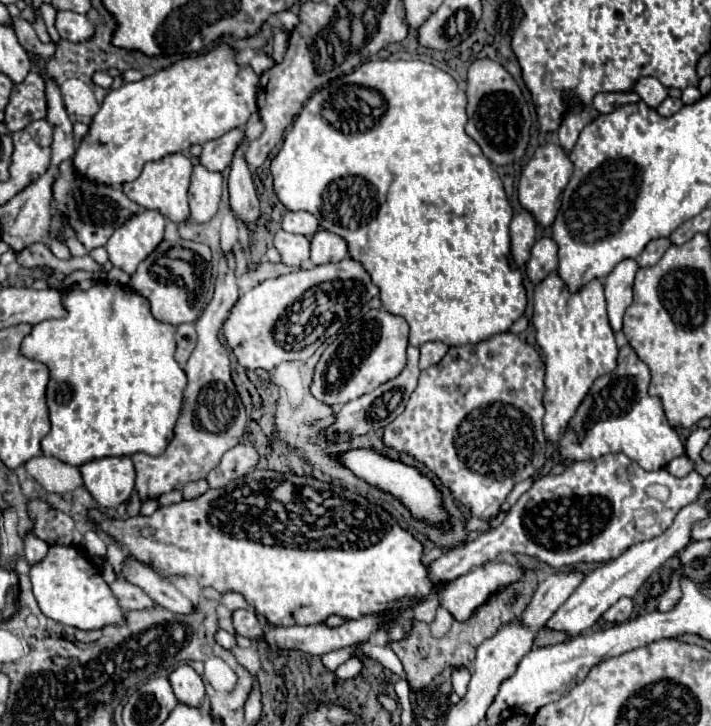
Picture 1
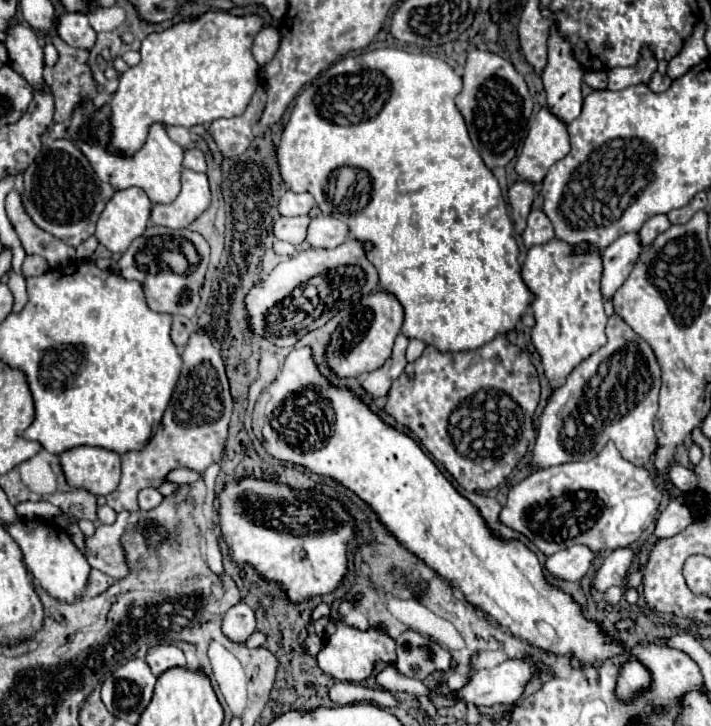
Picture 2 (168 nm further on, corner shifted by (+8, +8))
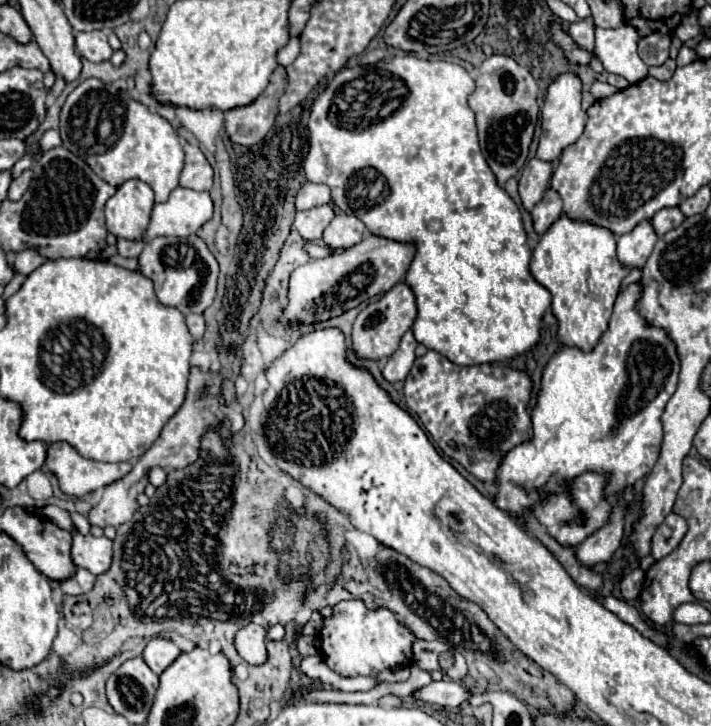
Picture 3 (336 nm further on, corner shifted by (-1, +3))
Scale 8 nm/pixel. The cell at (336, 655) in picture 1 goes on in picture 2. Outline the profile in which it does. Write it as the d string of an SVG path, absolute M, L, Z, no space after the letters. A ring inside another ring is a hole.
M309 631L307 639L305 639L305 643L303 643L303 649L305 649L305 653L315 657L315 655L321 651L321 647L323 647L323 639L321 639L319 635L315 635L313 631Z

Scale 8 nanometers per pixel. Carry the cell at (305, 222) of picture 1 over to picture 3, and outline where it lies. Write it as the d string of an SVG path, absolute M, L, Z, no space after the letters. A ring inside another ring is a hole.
M306 182L298 194L296 194L296 210L310 210L322 204L330 204L330 188L326 188L324 184L310 184Z

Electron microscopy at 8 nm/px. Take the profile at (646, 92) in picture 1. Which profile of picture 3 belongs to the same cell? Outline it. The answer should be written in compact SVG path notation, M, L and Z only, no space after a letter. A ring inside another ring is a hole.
M646 36L638 42L638 54L648 66L662 66L668 60L670 38L668 36Z

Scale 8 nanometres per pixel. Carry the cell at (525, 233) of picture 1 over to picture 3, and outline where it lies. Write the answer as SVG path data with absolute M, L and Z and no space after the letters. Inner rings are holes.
M532 158L526 164L526 168L520 176L520 182L518 182L518 192L520 192L522 204L528 212L532 212L532 208L542 200L544 192L550 186L552 172L554 172L554 164L546 164L536 158Z

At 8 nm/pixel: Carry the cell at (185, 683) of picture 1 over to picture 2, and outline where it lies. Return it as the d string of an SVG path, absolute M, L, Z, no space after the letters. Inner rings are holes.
M157 645L157 647L151 647L147 651L147 657L145 661L149 663L153 675L161 675L163 671L171 669L171 667L185 667L185 655L179 647L175 645Z

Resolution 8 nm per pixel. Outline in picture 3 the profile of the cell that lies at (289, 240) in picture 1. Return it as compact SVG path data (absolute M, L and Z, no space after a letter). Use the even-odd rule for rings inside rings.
M326 204L322 208L312 208L306 212L296 212L294 218L294 228L298 230L298 234L310 242L310 240L320 240L324 228L332 222L334 218L334 210Z

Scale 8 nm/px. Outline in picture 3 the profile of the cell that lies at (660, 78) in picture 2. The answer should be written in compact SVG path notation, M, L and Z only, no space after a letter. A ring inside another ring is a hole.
M668 58L666 64L662 64L662 66L652 66L652 68L650 68L650 76L654 76L656 80L666 82L666 80L672 78L674 70L676 70L676 62L674 62L672 58Z

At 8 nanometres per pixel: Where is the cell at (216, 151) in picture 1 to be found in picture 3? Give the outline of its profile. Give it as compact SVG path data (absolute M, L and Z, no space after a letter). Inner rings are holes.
M186 144L184 152L186 152L186 166L180 176L180 186L192 188L192 190L210 190L214 174L202 150L198 146Z

